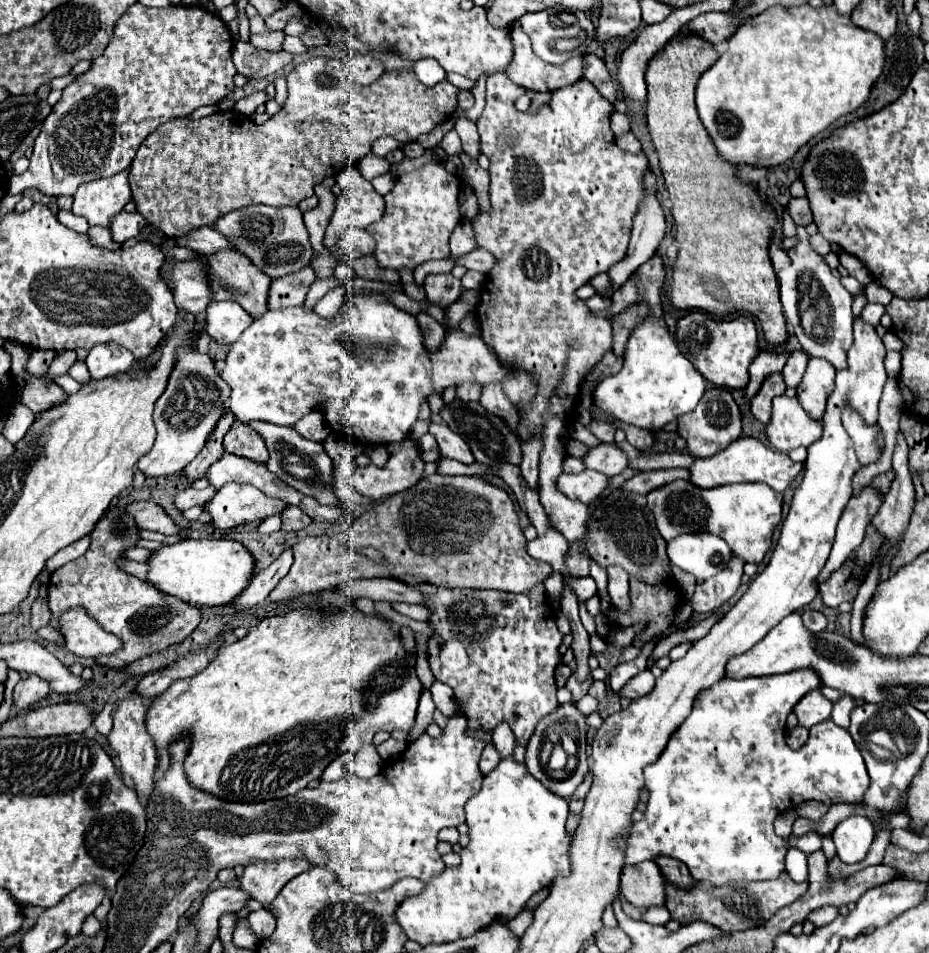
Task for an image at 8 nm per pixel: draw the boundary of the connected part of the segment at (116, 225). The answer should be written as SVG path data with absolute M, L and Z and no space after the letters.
M120 211L120 213L112 219L112 225L110 225L112 237L114 237L114 241L118 241L118 243L124 243L124 241L130 239L130 237L136 237L138 231L142 231L144 227L146 227L146 219L144 219L138 211L134 211L134 213Z

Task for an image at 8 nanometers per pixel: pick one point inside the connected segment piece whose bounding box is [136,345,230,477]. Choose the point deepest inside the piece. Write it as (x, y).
(195, 400)

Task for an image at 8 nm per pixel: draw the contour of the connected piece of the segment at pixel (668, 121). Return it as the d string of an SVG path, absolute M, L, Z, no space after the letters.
M678 33L654 55L646 69L648 129L670 193L674 239L678 243L670 299L678 309L702 309L712 315L746 311L760 319L766 341L780 345L788 331L778 299L778 279L768 257L776 223L774 209L768 203L762 205L758 191L740 183L736 169L718 159L694 105L696 81L718 57L714 45L700 35Z

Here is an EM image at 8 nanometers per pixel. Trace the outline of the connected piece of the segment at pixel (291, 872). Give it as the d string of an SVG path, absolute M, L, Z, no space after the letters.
M284 859L274 863L258 861L244 867L242 877L238 879L238 887L262 905L270 905L278 891L308 867L310 863L306 859Z

